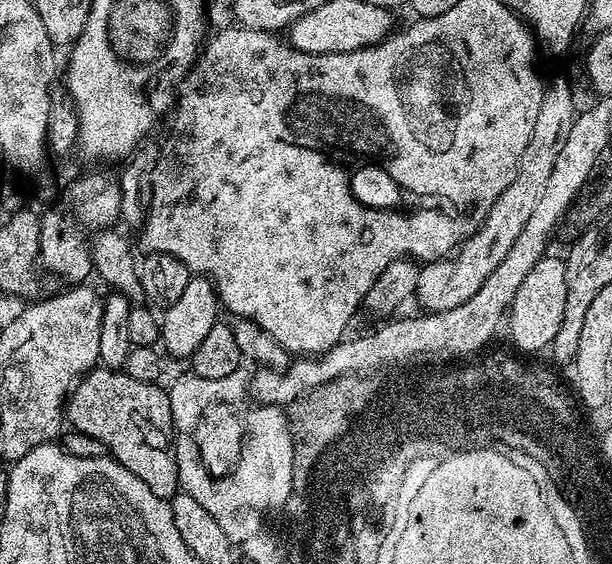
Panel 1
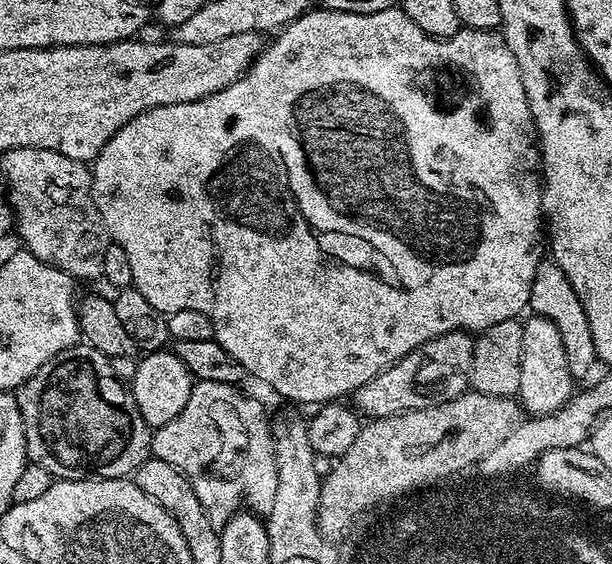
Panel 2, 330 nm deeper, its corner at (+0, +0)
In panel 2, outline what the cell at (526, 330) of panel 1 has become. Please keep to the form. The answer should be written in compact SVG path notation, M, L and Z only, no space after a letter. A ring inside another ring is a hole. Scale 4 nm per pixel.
M535 314L529 317L529 320L523 321L521 386L518 400L523 411L524 408L528 411L525 413L533 417L548 416L557 412L574 395L574 377L570 374L570 366L566 366L566 350L562 346L562 334L558 334L558 326Z

